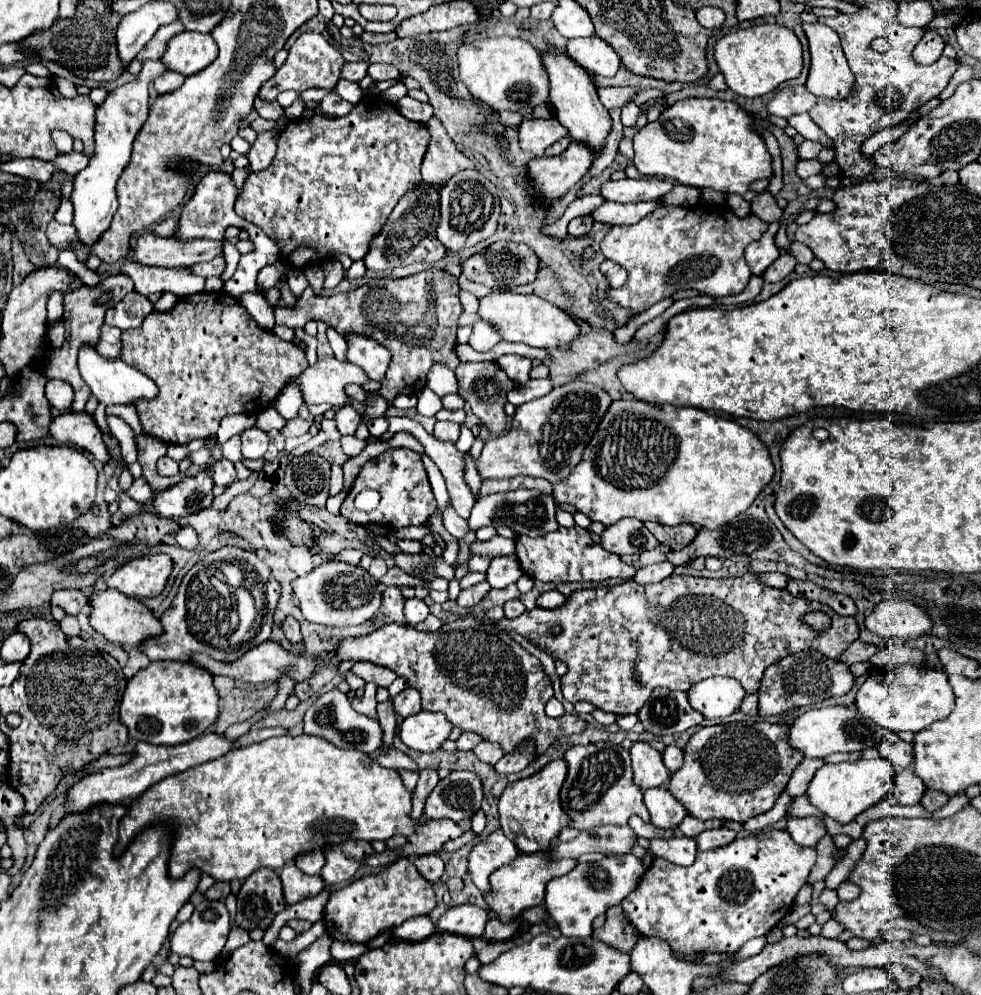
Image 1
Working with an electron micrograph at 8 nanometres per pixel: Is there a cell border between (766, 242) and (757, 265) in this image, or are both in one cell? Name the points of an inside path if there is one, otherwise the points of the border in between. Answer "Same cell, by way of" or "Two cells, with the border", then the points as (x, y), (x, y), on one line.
Same cell, by way of (762, 264)

